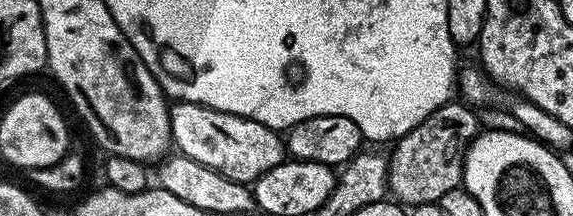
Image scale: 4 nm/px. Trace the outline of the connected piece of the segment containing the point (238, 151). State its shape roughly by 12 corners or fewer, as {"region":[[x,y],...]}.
{"region":[[190,101],[169,105],[172,144],[232,181],[287,157],[278,130]]}

